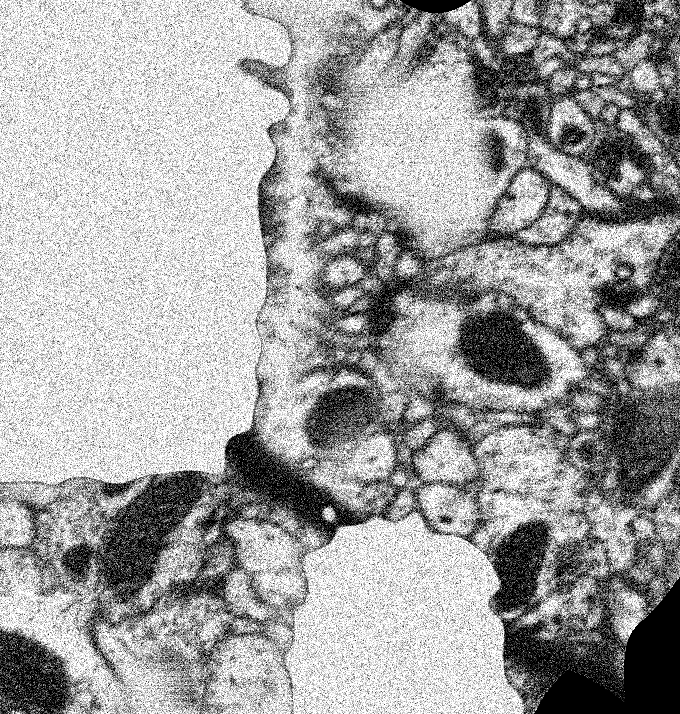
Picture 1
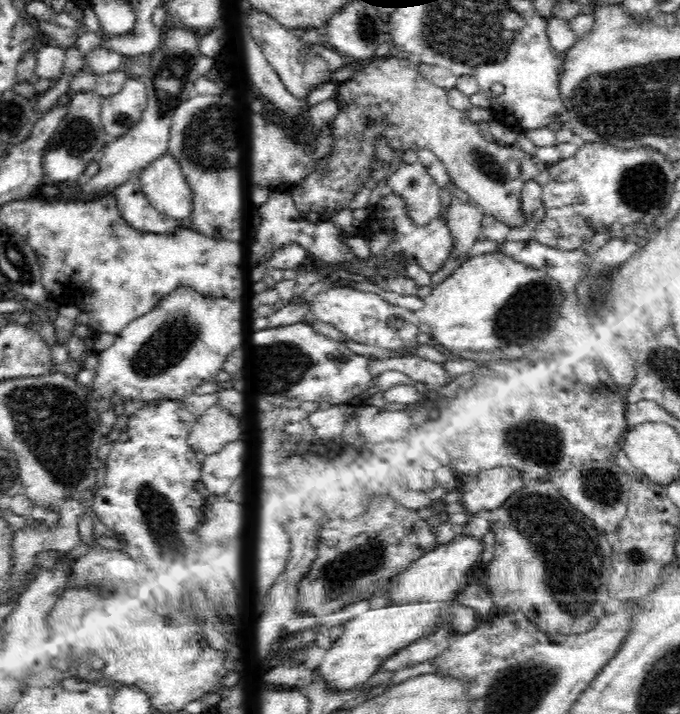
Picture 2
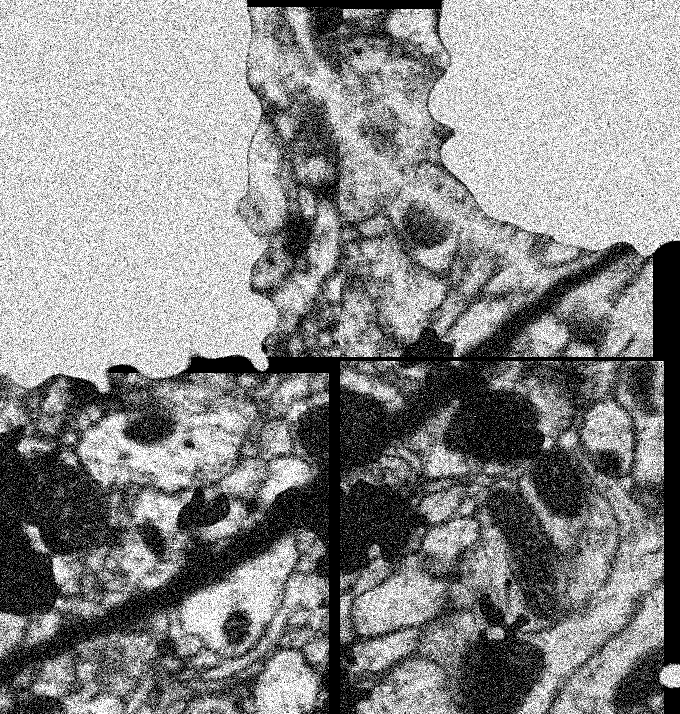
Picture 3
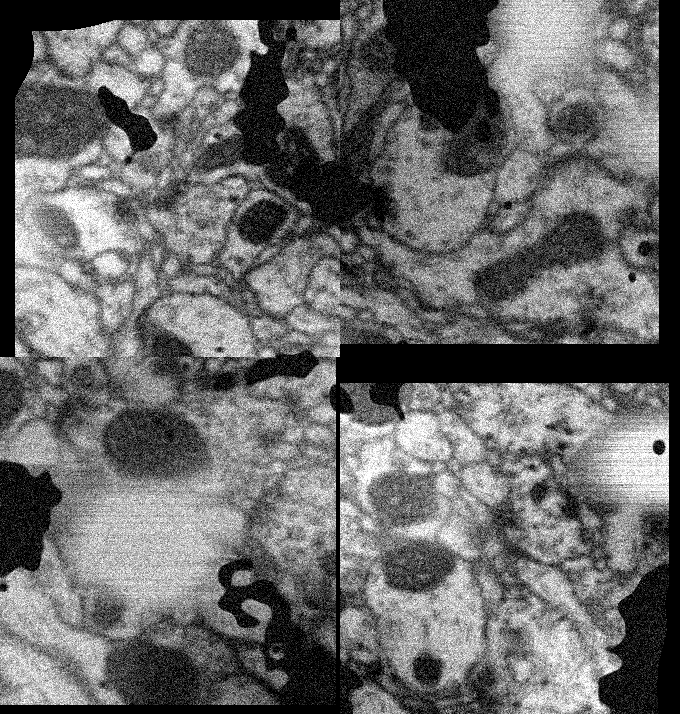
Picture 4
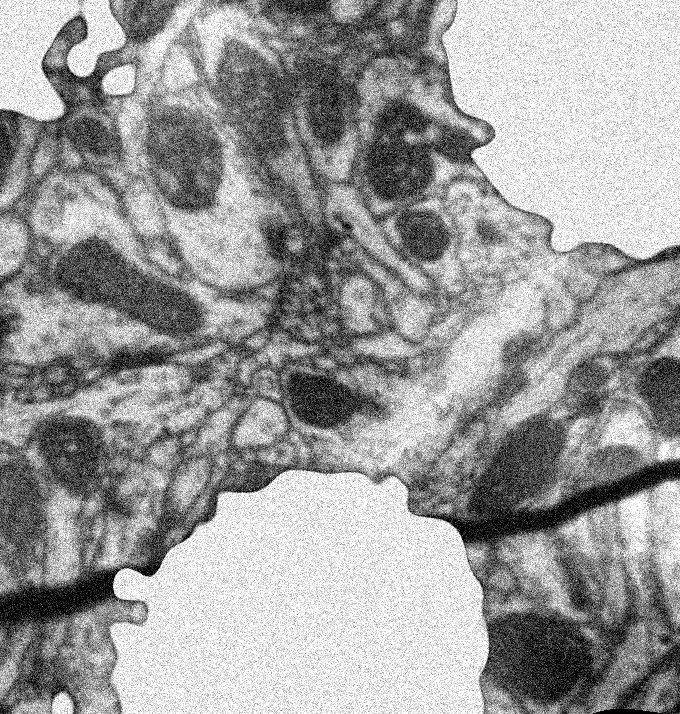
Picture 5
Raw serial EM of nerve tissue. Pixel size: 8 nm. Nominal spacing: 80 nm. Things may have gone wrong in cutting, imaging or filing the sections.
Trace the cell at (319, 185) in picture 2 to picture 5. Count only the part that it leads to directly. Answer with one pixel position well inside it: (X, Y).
(413, 142)

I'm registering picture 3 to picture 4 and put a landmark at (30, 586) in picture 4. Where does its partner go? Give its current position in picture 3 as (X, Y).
(613, 583)

